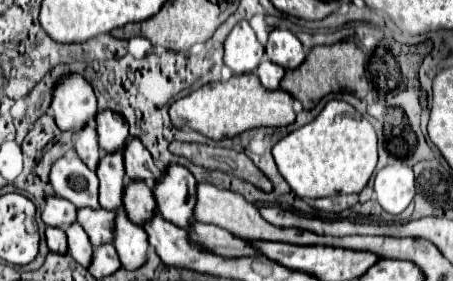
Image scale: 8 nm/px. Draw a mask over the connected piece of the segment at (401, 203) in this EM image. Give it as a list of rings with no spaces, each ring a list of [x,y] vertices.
[[[391,164],[375,176],[375,196],[389,214],[401,214],[415,196],[415,176],[405,164]]]

